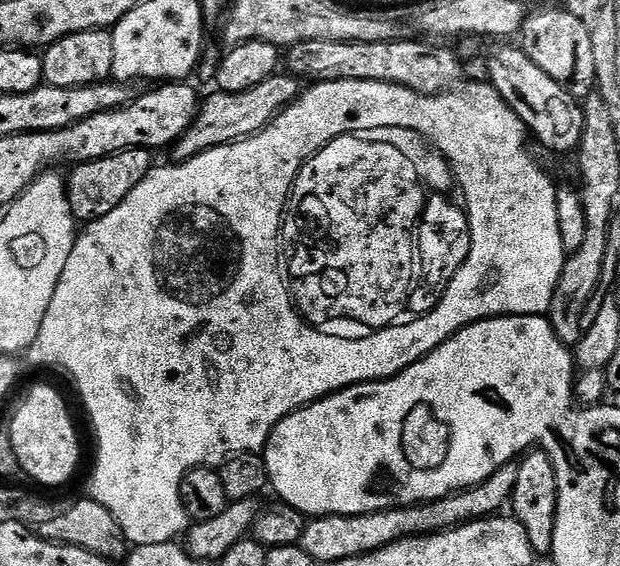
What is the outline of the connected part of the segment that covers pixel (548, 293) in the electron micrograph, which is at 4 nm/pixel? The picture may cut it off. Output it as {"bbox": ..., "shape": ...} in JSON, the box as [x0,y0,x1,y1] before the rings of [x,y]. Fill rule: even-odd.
{"bbox":[27,80,566,546],"shape":[[[336,80],[335,82],[323,82],[322,84],[314,83],[312,86],[300,93],[297,99],[292,104],[288,104],[286,108],[279,113],[275,119],[262,130],[262,132],[256,132],[254,136],[249,136],[245,140],[236,140],[233,144],[224,144],[218,148],[212,148],[206,152],[201,152],[197,156],[190,156],[189,159],[180,162],[170,163],[170,168],[160,168],[160,166],[154,166],[150,168],[147,179],[143,182],[139,182],[139,186],[135,186],[135,190],[131,190],[131,194],[127,194],[127,198],[119,205],[115,206],[115,210],[111,210],[111,214],[107,214],[103,218],[94,220],[84,225],[83,231],[78,235],[75,246],[71,250],[71,258],[67,258],[67,266],[63,266],[63,274],[59,278],[59,286],[55,286],[55,298],[51,298],[51,306],[47,306],[47,314],[43,318],[43,322],[39,326],[39,334],[35,338],[35,342],[27,350],[27,357],[37,368],[62,368],[67,375],[73,376],[73,380],[77,383],[77,392],[81,395],[81,400],[85,403],[85,412],[89,415],[89,420],[93,423],[93,432],[97,435],[97,461],[93,464],[93,477],[89,480],[89,488],[91,491],[91,498],[95,502],[99,502],[99,506],[107,506],[107,510],[111,510],[111,518],[115,518],[115,522],[119,522],[119,526],[123,530],[126,541],[130,545],[136,546],[145,543],[167,543],[169,541],[176,541],[180,532],[181,535],[190,527],[191,521],[189,516],[185,513],[185,507],[181,501],[181,480],[188,474],[193,468],[212,468],[219,466],[229,456],[233,456],[237,452],[255,452],[260,453],[265,447],[265,443],[269,441],[269,435],[273,433],[273,427],[278,424],[283,418],[290,416],[295,410],[305,408],[308,404],[313,404],[316,400],[321,400],[325,396],[330,396],[333,392],[342,392],[344,388],[350,388],[352,384],[369,384],[372,380],[390,380],[392,376],[397,376],[403,370],[407,370],[407,366],[411,366],[415,362],[419,362],[427,354],[431,354],[431,350],[435,350],[443,342],[447,342],[447,338],[451,338],[459,330],[463,330],[468,324],[474,324],[480,320],[492,320],[494,316],[545,316],[548,313],[551,306],[551,298],[555,294],[555,286],[559,282],[559,274],[563,270],[565,265],[566,250],[563,246],[563,238],[559,234],[559,214],[555,214],[555,194],[557,193],[558,185],[553,184],[553,180],[544,172],[543,169],[537,165],[535,157],[529,153],[529,148],[525,145],[525,136],[527,140],[527,129],[524,122],[514,114],[509,108],[509,103],[506,102],[502,96],[493,89],[492,84],[488,82],[482,82],[482,84],[473,84],[470,88],[462,87],[460,90],[450,90],[440,96],[424,96],[418,92],[412,92],[407,90],[403,86],[398,84],[388,84],[387,82],[355,82],[354,80]],[[395,122],[398,126],[410,127],[414,130],[419,130],[420,133],[430,133],[431,128],[437,128],[447,139],[445,139],[449,145],[447,146],[446,158],[448,161],[442,163],[441,159],[435,159],[435,161],[427,162],[427,166],[424,168],[426,173],[422,178],[419,178],[415,172],[413,172],[412,164],[409,164],[405,160],[404,156],[401,156],[394,148],[389,148],[385,144],[366,144],[362,140],[343,139],[337,140],[337,144],[333,144],[333,148],[325,148],[325,152],[321,152],[321,156],[317,156],[311,165],[307,166],[307,172],[311,174],[341,174],[345,167],[349,168],[349,178],[375,178],[375,200],[381,200],[381,210],[387,210],[387,208],[413,208],[413,210],[419,210],[423,212],[426,204],[427,194],[423,192],[422,186],[427,186],[434,193],[445,194],[448,193],[448,188],[453,184],[453,176],[457,179],[457,184],[461,187],[461,192],[465,195],[465,202],[463,201],[463,209],[469,219],[470,226],[470,253],[467,254],[466,261],[463,262],[463,266],[455,274],[451,283],[453,288],[449,288],[449,296],[445,296],[445,304],[441,304],[441,308],[437,308],[437,312],[433,312],[433,316],[427,317],[425,320],[420,320],[417,324],[409,324],[409,328],[393,328],[393,332],[381,332],[381,336],[373,336],[363,344],[354,344],[350,340],[336,341],[335,339],[317,338],[311,339],[306,337],[303,330],[303,325],[298,321],[298,316],[293,316],[292,310],[289,308],[289,300],[285,300],[285,288],[281,288],[281,280],[277,280],[277,216],[281,216],[281,200],[285,200],[285,188],[289,188],[289,180],[293,180],[293,173],[298,170],[298,164],[300,159],[305,159],[305,156],[309,156],[310,152],[313,152],[314,148],[325,144],[325,141],[329,140],[330,136],[334,136],[337,132],[346,132],[348,128],[369,128],[369,124],[389,124]]]}

